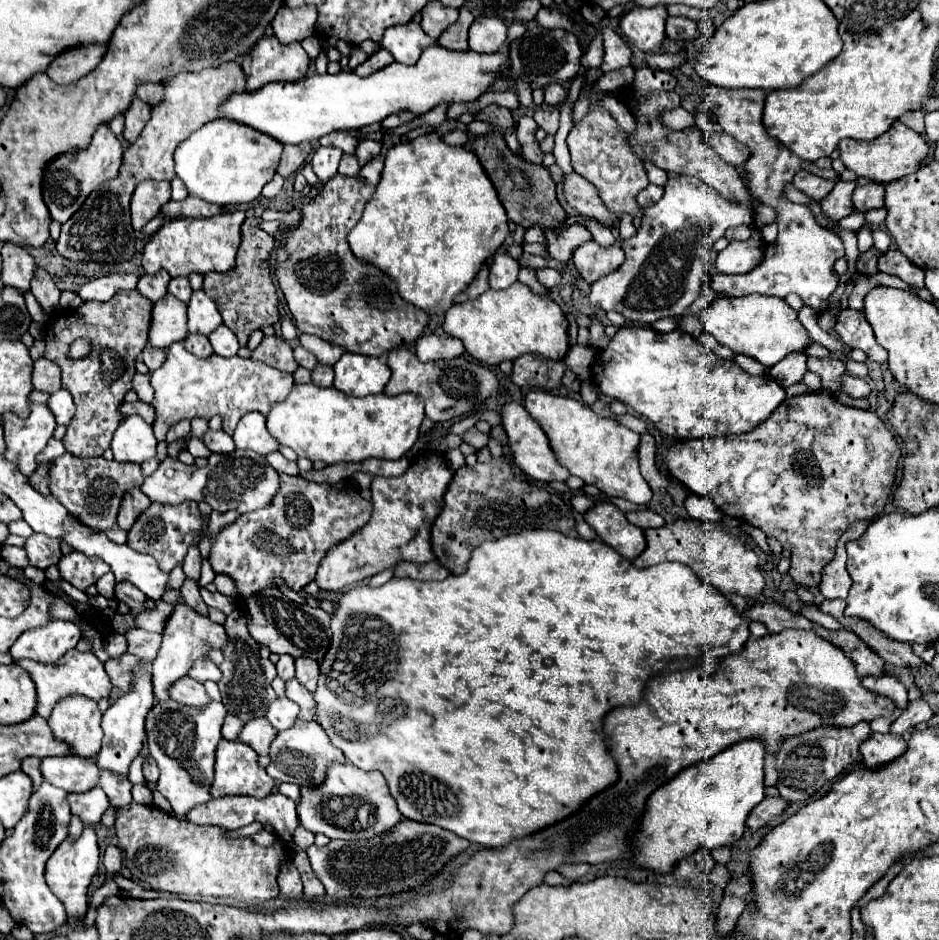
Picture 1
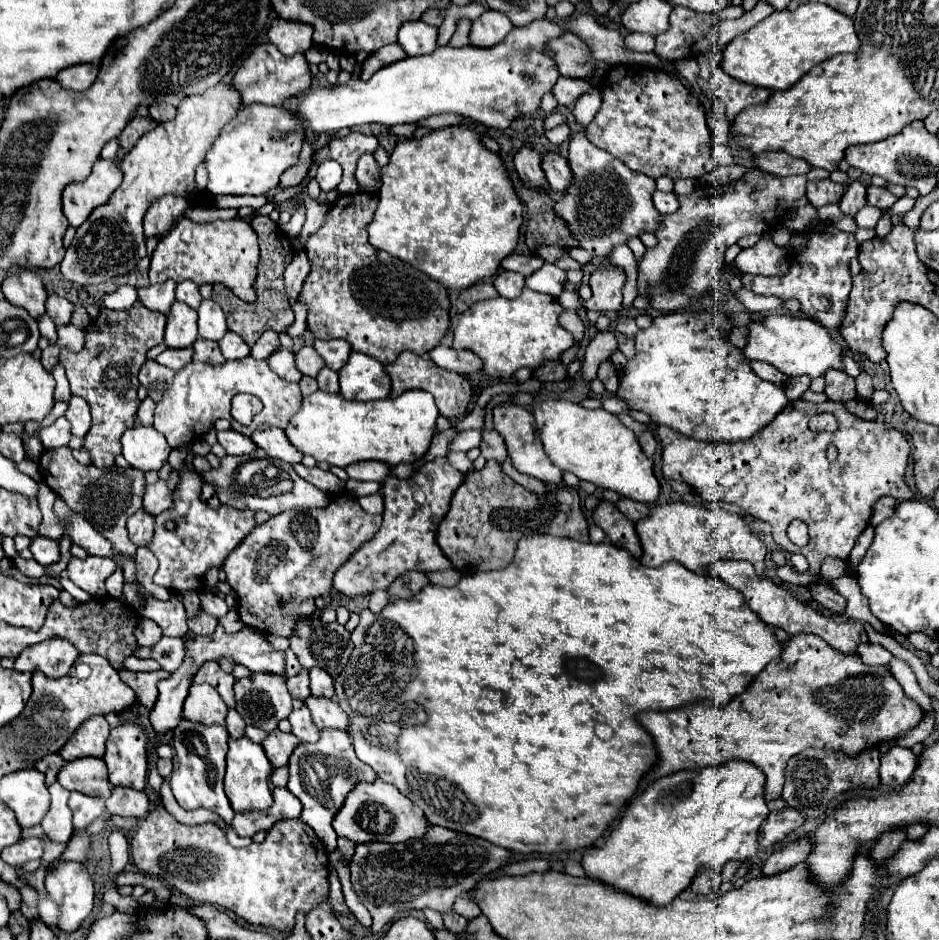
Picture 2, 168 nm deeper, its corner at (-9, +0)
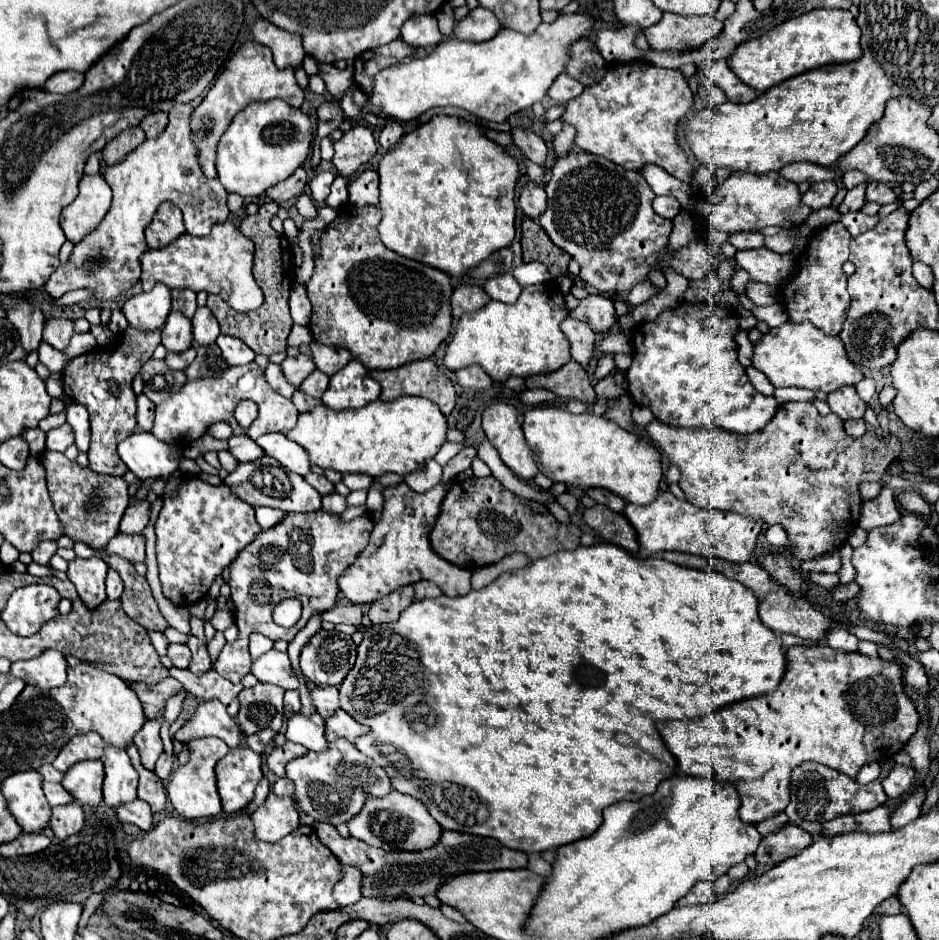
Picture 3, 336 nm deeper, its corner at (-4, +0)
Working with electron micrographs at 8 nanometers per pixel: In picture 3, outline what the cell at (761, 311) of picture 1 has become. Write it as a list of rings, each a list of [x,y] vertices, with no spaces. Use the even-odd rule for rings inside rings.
[[[785,322],[765,334],[753,354],[753,366],[763,372],[775,388],[807,388],[807,390],[823,390],[833,392],[841,386],[857,386],[865,378],[865,374],[849,360],[845,346],[839,336],[829,336],[815,328],[813,324],[795,324]]]

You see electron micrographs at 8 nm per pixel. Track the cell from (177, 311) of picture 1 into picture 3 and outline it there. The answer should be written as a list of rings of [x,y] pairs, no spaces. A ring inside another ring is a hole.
[[[173,310],[161,332],[163,332],[163,346],[167,348],[167,352],[183,352],[191,348],[193,342],[191,322],[183,314]]]

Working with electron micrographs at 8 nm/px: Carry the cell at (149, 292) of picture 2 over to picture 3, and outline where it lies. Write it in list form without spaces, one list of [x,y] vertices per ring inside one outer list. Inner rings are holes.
[[[155,284],[151,292],[129,298],[121,310],[129,326],[137,330],[161,330],[171,312],[171,290],[165,284]]]

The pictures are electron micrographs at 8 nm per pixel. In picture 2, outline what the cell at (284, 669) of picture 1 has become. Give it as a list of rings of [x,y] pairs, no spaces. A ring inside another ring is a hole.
[[[302,668],[302,672],[298,672],[296,676],[288,678],[286,684],[288,684],[288,692],[290,692],[294,698],[304,700],[304,698],[310,694],[310,688],[308,688],[308,670]]]

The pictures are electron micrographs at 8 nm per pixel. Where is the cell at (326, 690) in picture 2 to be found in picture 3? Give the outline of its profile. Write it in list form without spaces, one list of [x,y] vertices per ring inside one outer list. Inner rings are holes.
[[[317,686],[317,688],[311,690],[309,694],[311,694],[313,704],[317,706],[317,712],[319,712],[323,718],[333,716],[333,714],[341,708],[341,704],[339,704],[339,692],[337,692],[335,686],[331,686],[331,688],[319,688],[319,686]]]

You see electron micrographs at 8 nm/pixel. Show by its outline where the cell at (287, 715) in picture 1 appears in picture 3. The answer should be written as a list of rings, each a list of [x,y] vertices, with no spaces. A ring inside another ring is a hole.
[[[295,714],[287,720],[287,740],[299,742],[307,746],[313,752],[323,752],[329,748],[329,742],[325,738],[325,720],[319,714],[303,716]]]

